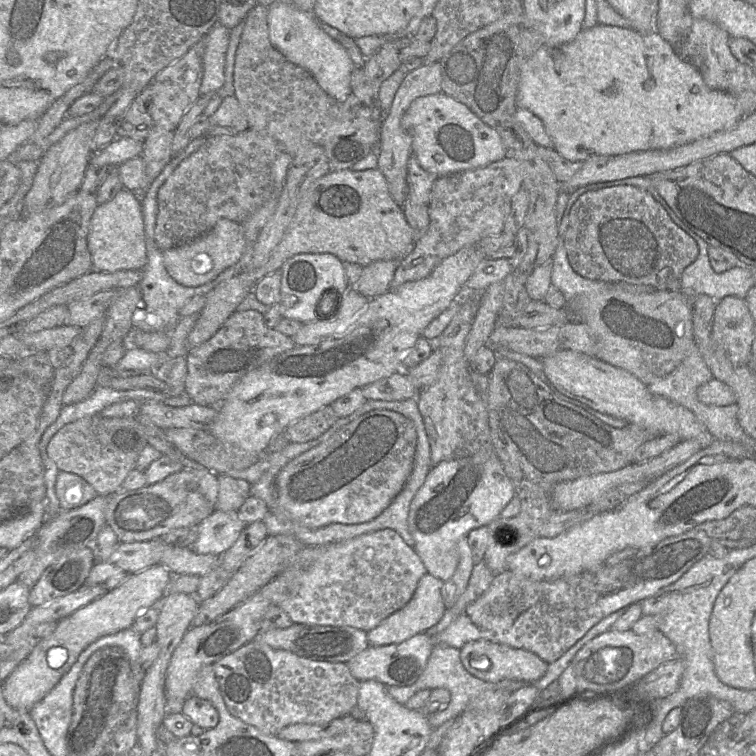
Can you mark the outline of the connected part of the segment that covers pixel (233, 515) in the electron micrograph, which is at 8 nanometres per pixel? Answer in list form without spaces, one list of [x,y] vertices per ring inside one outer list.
[[[215,510],[197,526],[199,535],[190,548],[197,554],[219,556],[235,543],[246,525],[238,511]]]

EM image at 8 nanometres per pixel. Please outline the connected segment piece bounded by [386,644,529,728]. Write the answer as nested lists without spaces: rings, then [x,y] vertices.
[[[435,644],[429,656],[424,671],[419,678],[409,686],[386,686],[387,693],[399,704],[404,705],[406,701],[416,692],[424,689],[445,688],[450,692],[450,702],[447,707],[429,716],[428,722],[431,727],[436,728],[444,722],[456,718],[466,710],[468,704],[477,696],[488,690],[505,690],[513,692],[526,685],[527,681],[501,680],[499,682],[486,682],[471,675],[463,666],[460,660],[460,649],[442,644]]]

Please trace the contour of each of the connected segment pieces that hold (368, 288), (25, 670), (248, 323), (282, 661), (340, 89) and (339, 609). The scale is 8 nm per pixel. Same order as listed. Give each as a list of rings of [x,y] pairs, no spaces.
[[[380,260],[363,267],[362,275],[354,289],[369,299],[384,294],[391,289],[391,282],[399,262],[397,260]]]
[[[162,564],[129,574],[117,588],[60,620],[56,629],[38,641],[2,685],[6,702],[17,710],[30,712],[55,687],[85,648],[102,636],[130,628],[141,612],[157,605],[172,577],[171,571]]]
[[[235,311],[209,340],[188,351],[185,393],[197,405],[216,406],[245,374],[294,347],[292,337],[267,327],[260,312]]]
[[[252,640],[212,665],[229,712],[267,735],[277,735],[291,724],[327,723],[350,715],[357,704],[359,681],[353,677],[345,663],[315,661]]]
[[[277,1],[268,7],[267,22],[271,44],[288,60],[309,71],[329,96],[344,102],[352,94],[351,59],[346,49],[323,31],[313,12]]]
[[[383,529],[355,538],[320,546],[305,546],[292,567],[301,572],[298,593],[279,604],[293,623],[334,627],[353,627],[365,632],[373,629],[411,598],[419,579],[427,572],[413,548],[394,530]]]

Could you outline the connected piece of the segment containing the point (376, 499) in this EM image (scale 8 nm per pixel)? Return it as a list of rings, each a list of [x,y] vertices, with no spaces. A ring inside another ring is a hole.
[[[370,411],[280,470],[277,505],[292,521],[310,528],[371,521],[389,507],[407,483],[416,444],[416,429],[410,419],[395,411]]]

